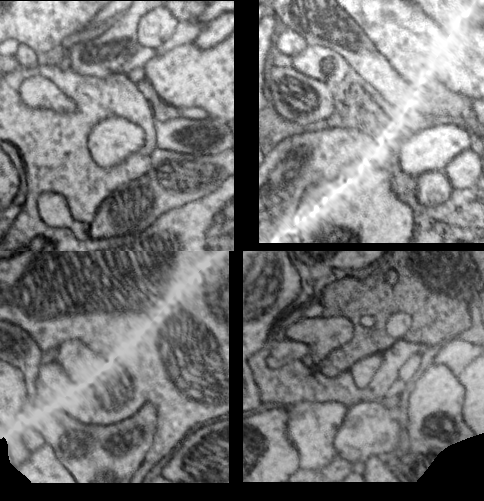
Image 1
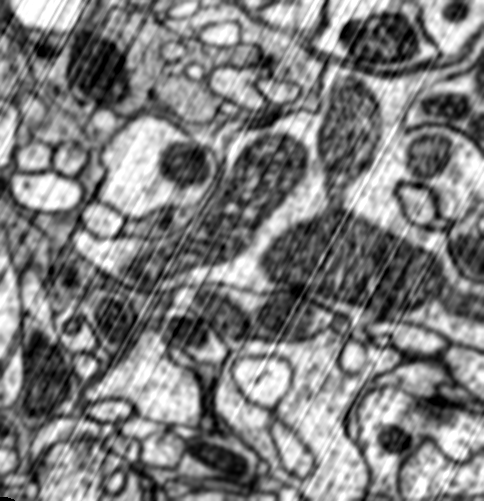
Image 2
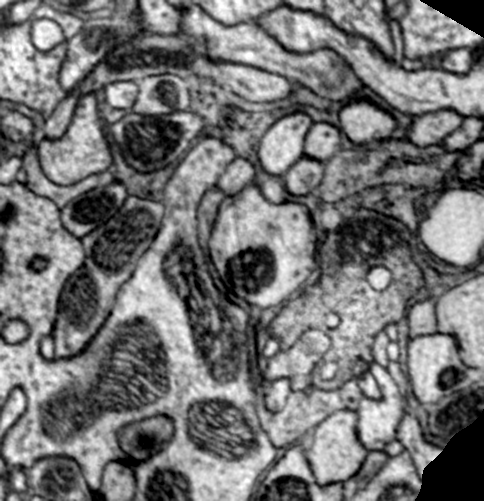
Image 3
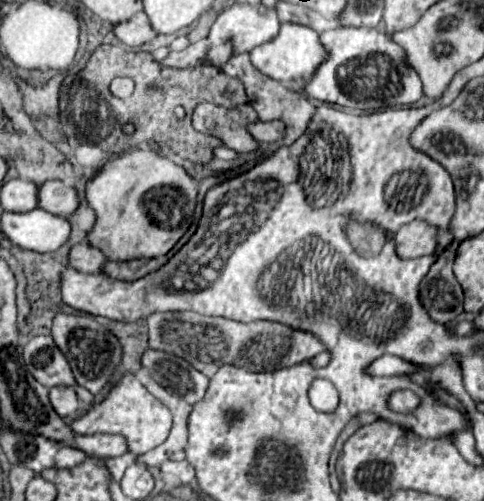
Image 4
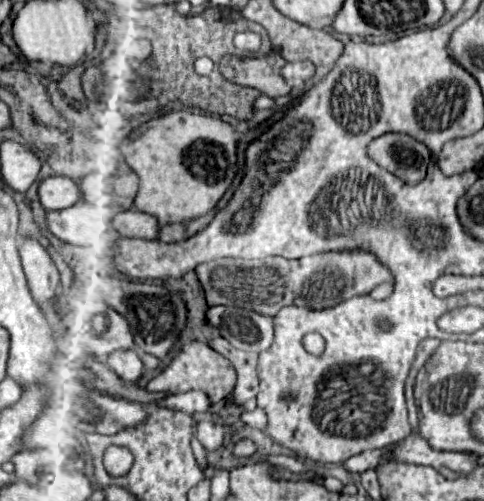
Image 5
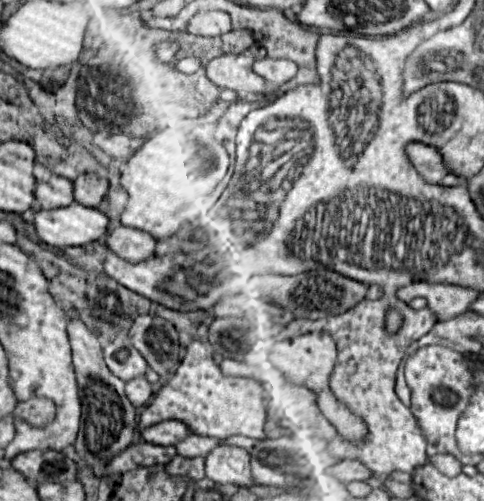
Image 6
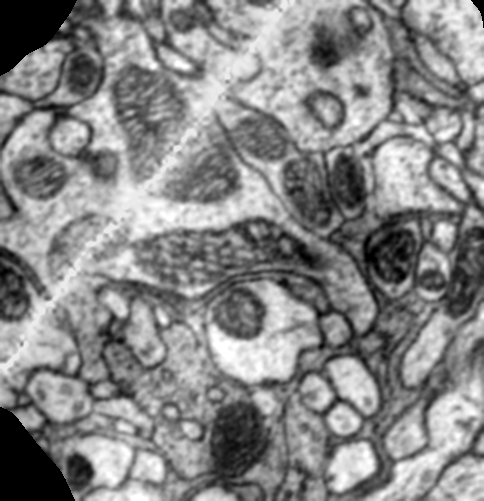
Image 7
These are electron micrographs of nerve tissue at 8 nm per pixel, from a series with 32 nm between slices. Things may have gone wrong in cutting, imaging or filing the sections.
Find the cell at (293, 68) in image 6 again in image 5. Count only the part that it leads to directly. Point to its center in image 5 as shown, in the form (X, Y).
(304, 71)

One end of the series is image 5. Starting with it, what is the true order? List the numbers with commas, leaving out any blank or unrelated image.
5, 3, 4, 7, 1, 2, 6

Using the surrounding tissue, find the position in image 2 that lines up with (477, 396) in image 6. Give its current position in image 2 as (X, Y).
(424, 443)

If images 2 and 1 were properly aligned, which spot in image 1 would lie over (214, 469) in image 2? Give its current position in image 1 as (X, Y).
(102, 38)

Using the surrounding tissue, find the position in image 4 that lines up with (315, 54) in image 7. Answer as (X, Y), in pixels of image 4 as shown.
(280, 449)

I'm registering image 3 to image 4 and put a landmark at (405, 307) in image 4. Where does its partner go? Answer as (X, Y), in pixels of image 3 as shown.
(61, 443)

